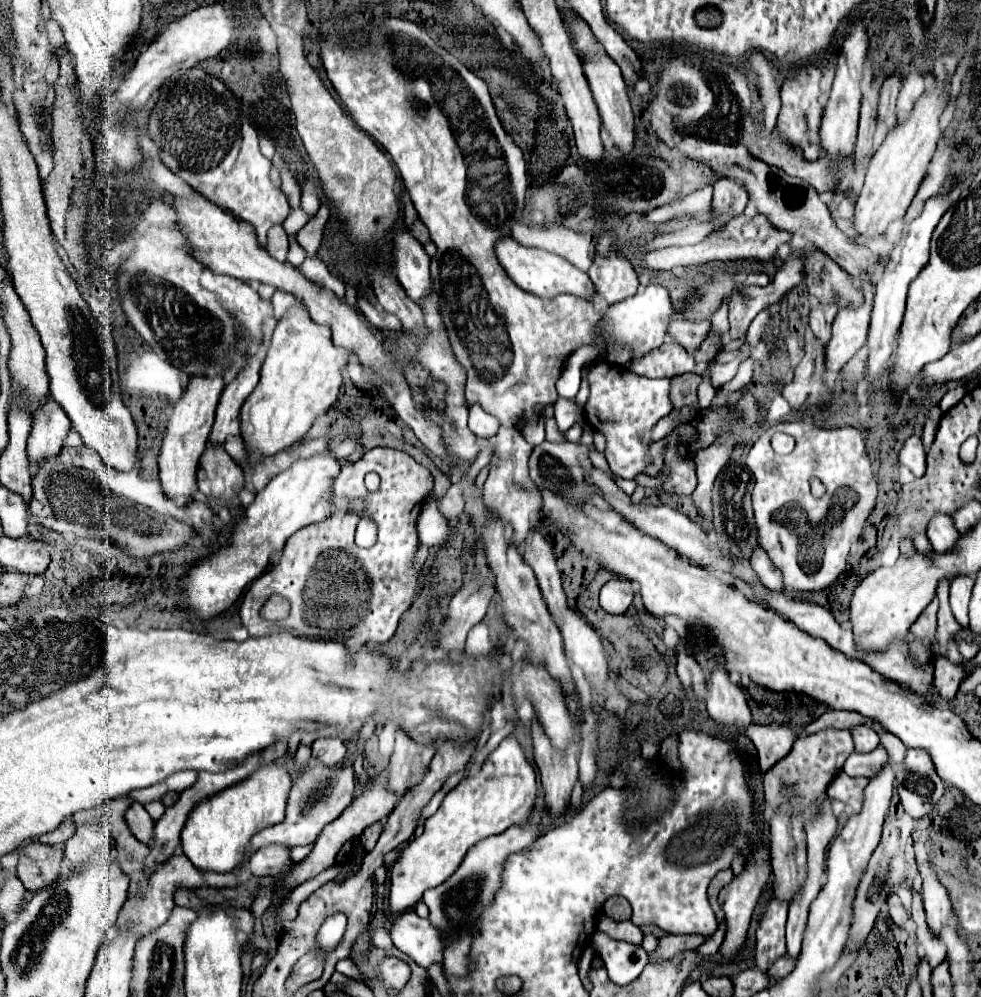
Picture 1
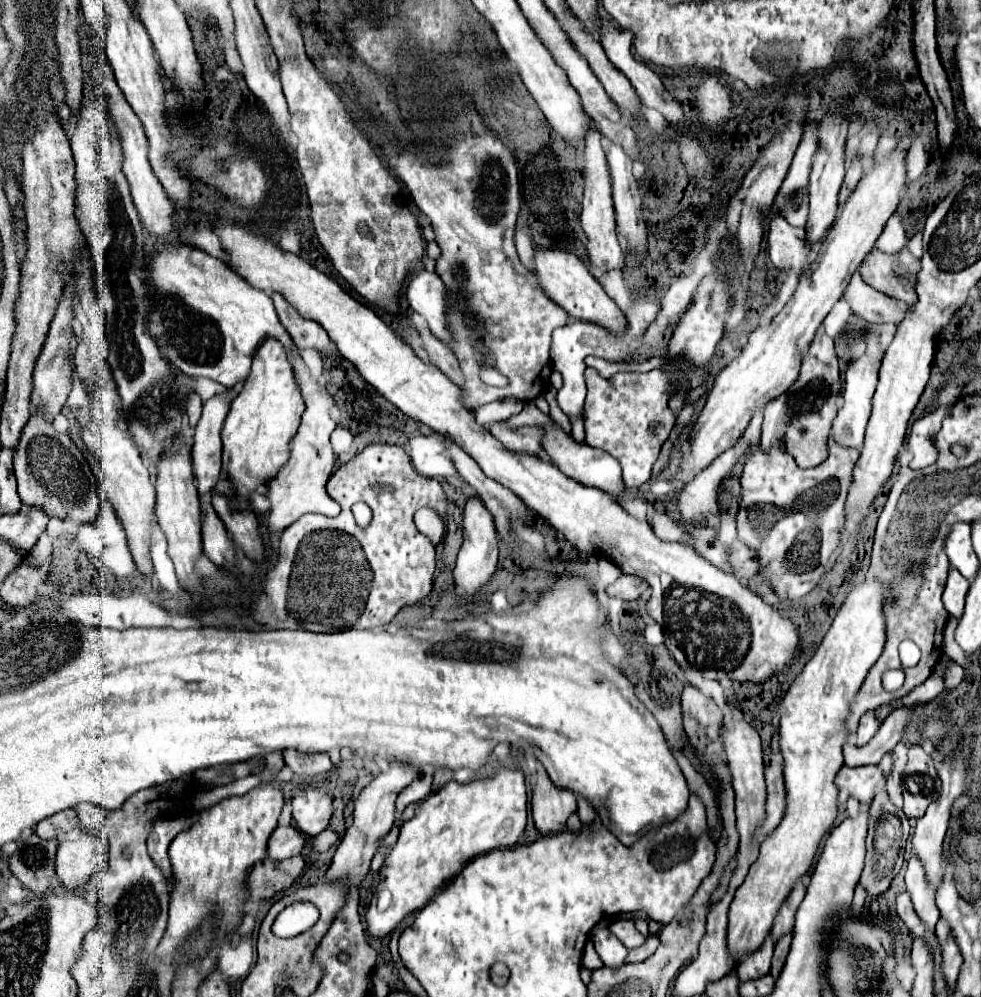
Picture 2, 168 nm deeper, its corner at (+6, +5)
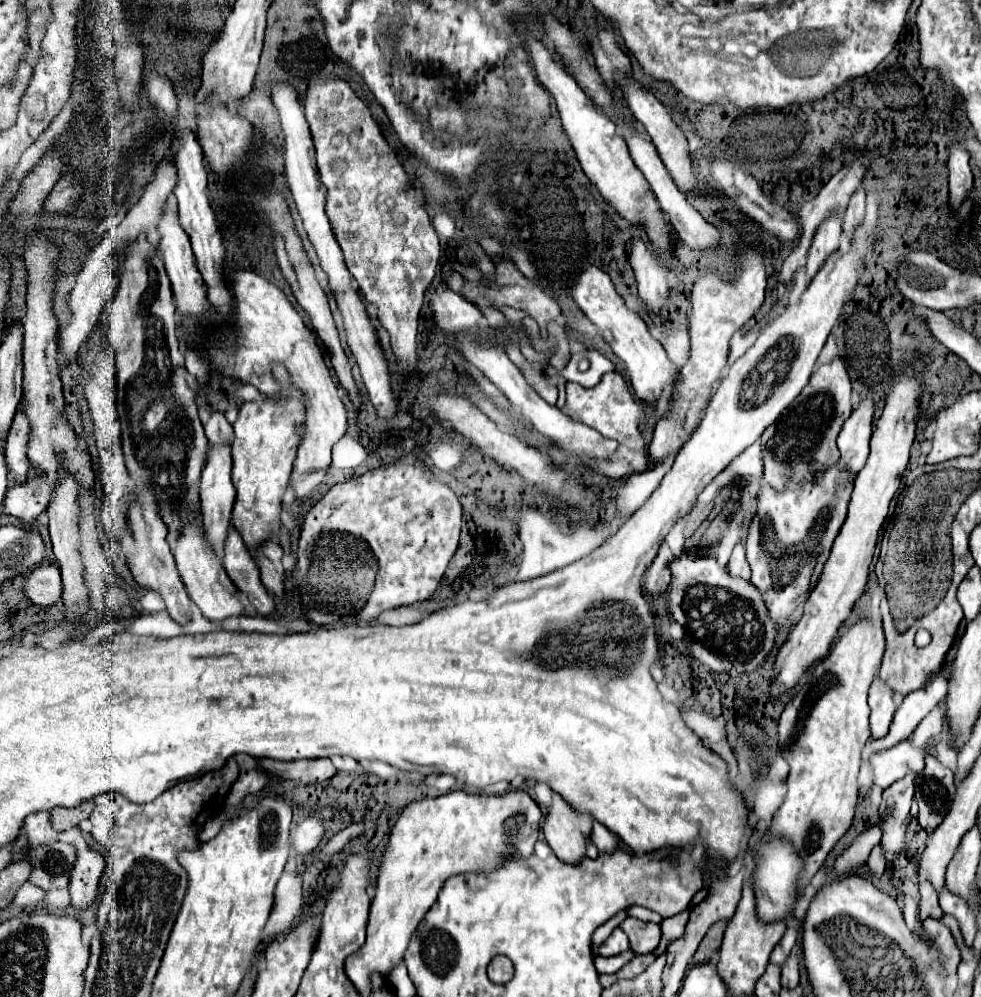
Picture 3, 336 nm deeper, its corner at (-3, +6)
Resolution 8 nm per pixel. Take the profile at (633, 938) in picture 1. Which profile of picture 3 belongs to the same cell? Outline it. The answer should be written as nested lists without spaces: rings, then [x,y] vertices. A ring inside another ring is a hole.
[[[627,918],[621,924],[621,930],[629,936],[631,950],[635,954],[653,952],[659,944],[659,938],[661,938],[659,924],[647,924],[647,922],[641,922],[641,920],[635,920],[635,918]]]

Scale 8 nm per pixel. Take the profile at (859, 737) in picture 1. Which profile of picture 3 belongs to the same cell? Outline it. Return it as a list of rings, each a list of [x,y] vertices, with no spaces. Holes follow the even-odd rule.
[[[877,678],[875,684],[871,686],[869,706],[871,706],[871,718],[869,718],[871,736],[873,736],[873,738],[883,738],[883,736],[887,736],[897,706],[895,706],[895,702],[893,702],[893,692],[891,692],[891,688],[883,688],[883,682],[881,682],[879,678]]]

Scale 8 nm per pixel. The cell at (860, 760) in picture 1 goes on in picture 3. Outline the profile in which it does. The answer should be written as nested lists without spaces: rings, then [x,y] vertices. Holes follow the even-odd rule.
[[[939,672],[939,680],[931,680],[927,688],[911,692],[911,696],[905,696],[899,710],[893,716],[895,720],[891,722],[889,734],[885,738],[871,742],[871,752],[881,752],[907,740],[917,728],[917,724],[933,710],[933,706],[937,706],[945,698],[945,694],[947,694],[945,672]]]

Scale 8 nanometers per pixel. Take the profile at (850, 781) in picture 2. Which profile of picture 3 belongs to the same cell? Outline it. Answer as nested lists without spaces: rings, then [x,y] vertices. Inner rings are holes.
[[[907,740],[889,748],[887,752],[877,752],[869,758],[873,766],[873,784],[879,788],[889,788],[893,782],[907,776],[911,770],[923,768],[923,750],[913,748]]]

